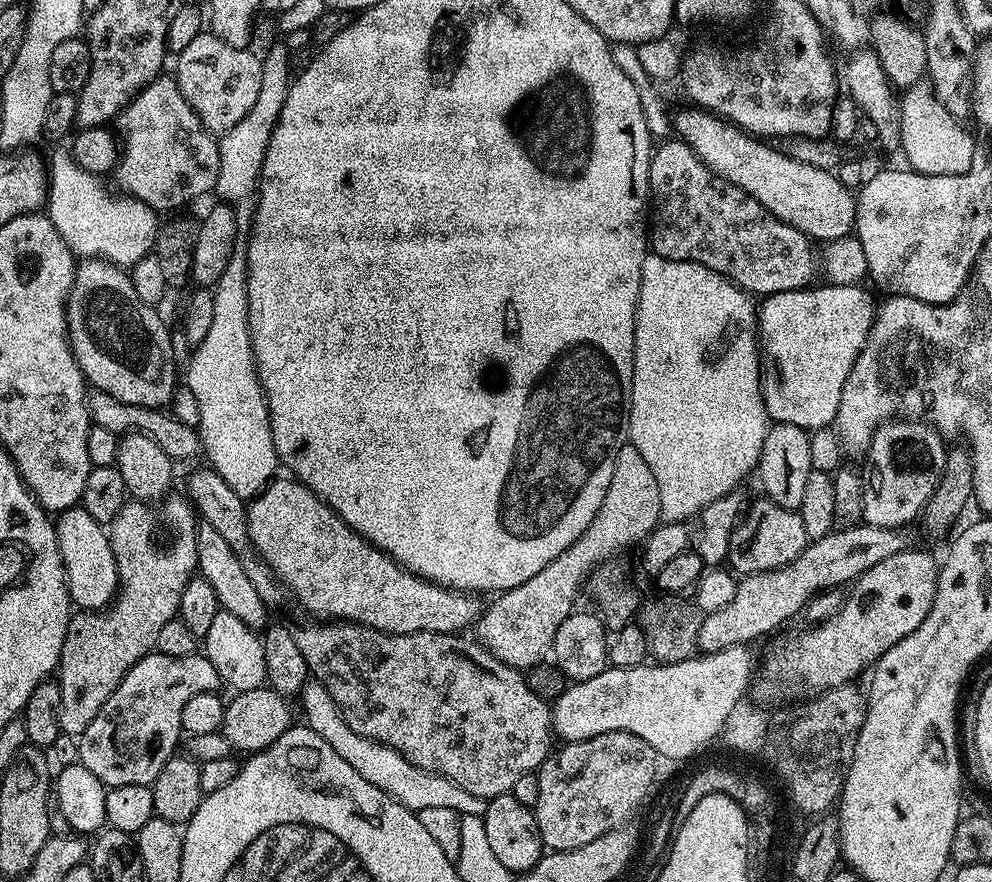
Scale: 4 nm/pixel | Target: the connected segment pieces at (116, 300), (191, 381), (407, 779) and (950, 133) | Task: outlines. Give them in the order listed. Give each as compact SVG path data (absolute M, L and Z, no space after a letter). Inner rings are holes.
M81 259L76 265L76 282L67 298L66 307L68 309L68 338L72 342L72 351L75 352L76 361L84 371L87 383L95 391L114 394L114 398L118 398L118 402L130 402L130 406L146 406L147 408L159 408L161 410L169 407L167 404L171 402L172 391L176 388L176 352L172 349L172 336L168 333L163 318L156 313L157 309L153 305L142 302L142 298L138 298L138 293L134 291L132 285L132 277L125 269L110 264L107 260Z
M225 270L222 284L228 288L224 296L216 292L214 322L200 344L195 345L192 361L188 364L188 388L196 399L196 412L200 415L198 431L203 451L211 467L224 479L226 486L234 490L245 502L260 495L277 475L278 457L268 413L268 400L258 378L256 359L248 325L248 272Z
M305 679L302 687L304 689L300 692L300 700L304 703L305 714L308 715L307 727L313 728L319 736L326 738L326 742L331 744L340 746L343 745L343 740L348 744L356 744L356 756L351 757L352 765L354 770L358 770L358 774L362 774L362 778L366 778L366 782L370 782L370 786L378 786L378 790L390 794L400 803L409 806L439 804L445 799L443 796L446 784L443 779L425 774L421 768L410 763L398 750L373 740L361 740L358 734L354 734L354 730L346 726L334 698L330 698L326 686L322 686L320 680Z
M905 95L901 99L900 109L902 110L902 144L903 156L908 158L907 165L919 175L929 177L963 177L969 175L976 156L976 142L973 136L964 128L966 127L955 116L949 114L945 108L930 104L914 104L912 95Z

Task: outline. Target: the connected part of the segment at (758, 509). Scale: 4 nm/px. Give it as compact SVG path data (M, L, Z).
M767 498L759 499L753 499L747 505L747 511L740 517L729 540L726 564L741 577L778 570L794 562L794 558L798 558L798 554L802 554L802 550L810 543L799 511L778 506Z

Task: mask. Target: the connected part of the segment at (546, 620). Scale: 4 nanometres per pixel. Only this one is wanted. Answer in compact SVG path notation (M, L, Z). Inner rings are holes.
M626 442L622 450L618 450L614 474L610 478L610 486L606 486L606 498L602 498L602 506L598 506L598 514L594 514L591 526L566 550L562 550L550 566L538 570L534 578L522 582L522 586L511 588L509 592L499 593L493 599L496 601L481 611L474 624L475 635L487 652L511 668L527 670L535 664L545 663L552 650L554 634L558 634L558 626L572 615L572 603L580 588L582 592L588 577L607 560L619 557L619 552L637 543L636 548L660 523L658 481L654 478L654 470L646 466L646 458L638 454L636 447Z

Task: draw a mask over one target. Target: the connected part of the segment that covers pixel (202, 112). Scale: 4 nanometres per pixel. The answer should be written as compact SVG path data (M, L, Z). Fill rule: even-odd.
M201 34L175 57L176 85L182 90L186 102L213 134L223 134L246 118L258 99L263 66L261 57L248 48L235 48L211 34Z

